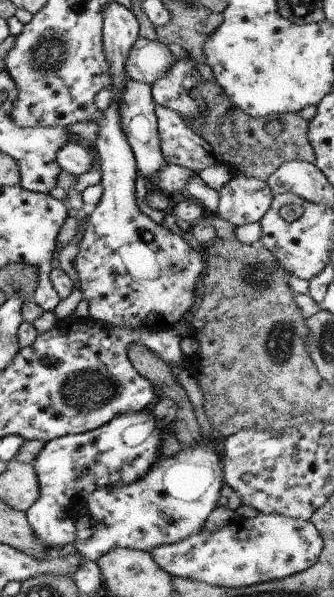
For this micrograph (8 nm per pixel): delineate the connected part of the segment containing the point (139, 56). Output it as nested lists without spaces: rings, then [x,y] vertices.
[[[138,36],[127,53],[123,69],[126,77],[150,86],[169,71],[173,61],[175,57],[163,43]]]

